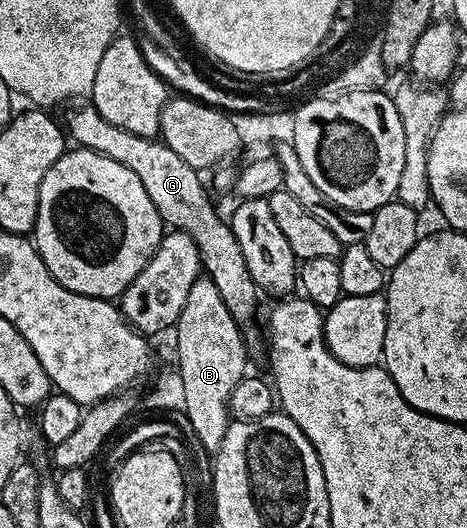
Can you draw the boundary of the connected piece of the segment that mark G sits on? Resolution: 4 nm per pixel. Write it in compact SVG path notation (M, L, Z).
M78 103L66 113L64 129L69 140L75 146L91 149L108 159L116 159L116 163L124 163L140 183L144 183L144 191L148 191L148 199L156 207L163 226L171 230L182 230L195 241L199 249L201 268L205 276L216 283L216 291L220 291L220 299L224 299L224 307L236 319L236 323L244 330L247 346L254 347L258 341L258 329L254 326L254 316L258 313L258 284L248 271L248 263L244 263L244 251L240 251L240 243L236 243L236 235L225 220L218 218L218 213L210 203L210 197L202 186L199 170L193 169L165 141L153 137L132 135L132 131L124 131L124 127L116 127L116 123L108 123L100 111L92 103Z

